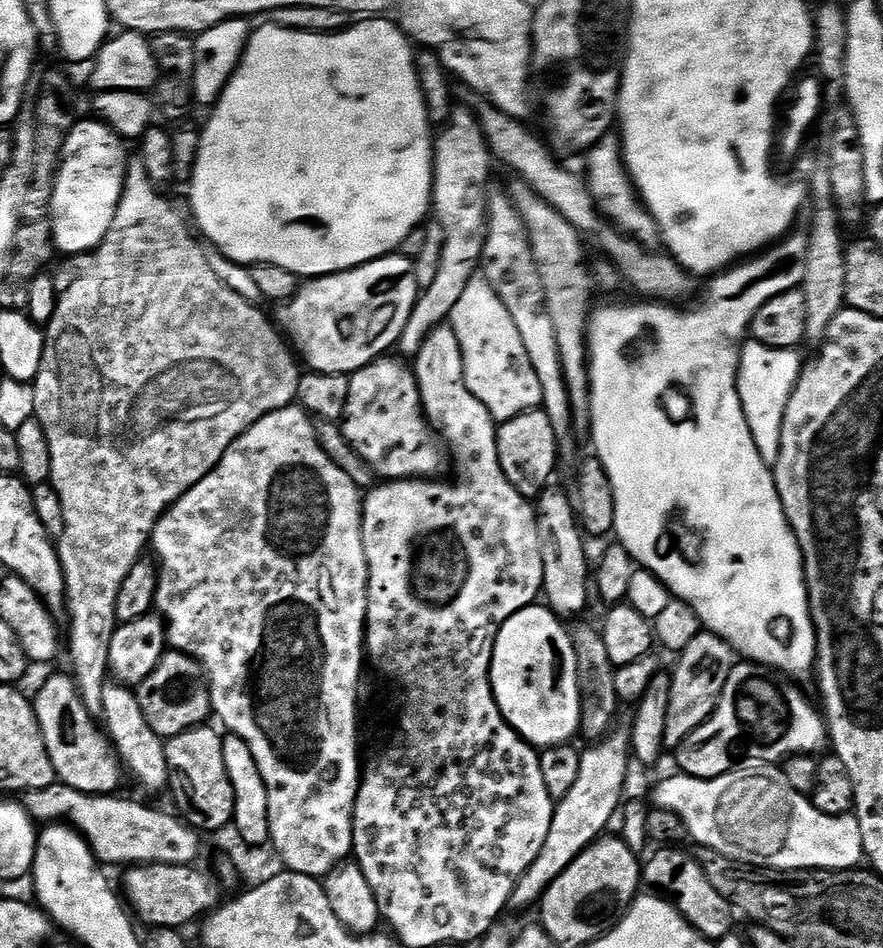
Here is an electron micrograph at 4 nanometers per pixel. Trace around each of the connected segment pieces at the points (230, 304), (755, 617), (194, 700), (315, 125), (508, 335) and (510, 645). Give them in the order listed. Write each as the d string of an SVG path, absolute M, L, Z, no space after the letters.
M139 158L129 159L128 173L124 179L124 193L118 202L118 210L114 214L114 222L110 222L110 230L103 242L92 252L84 252L71 261L76 277L68 284L68 289L61 291L56 298L56 309L52 320L46 325L42 362L38 366L38 374L31 385L34 392L34 418L42 426L44 437L50 450L51 486L58 494L58 502L62 502L62 522L64 529L58 537L60 565L64 571L64 594L66 597L66 613L68 612L68 632L66 628L66 656L72 659L71 675L80 692L80 701L86 706L89 716L100 718L104 715L102 694L109 679L108 655L110 642L115 634L118 621L116 619L116 603L118 590L122 590L122 582L126 582L126 574L142 559L149 547L154 526L162 518L162 514L170 506L182 498L226 454L226 450L254 422L266 418L266 414L274 414L274 410L289 407L296 400L296 392L300 389L302 375L301 365L290 347L289 341L282 335L275 323L268 321L263 307L254 305L242 294L234 294L230 286L221 282L214 270L202 255L200 240L194 235L189 221L180 217L180 212L167 200L160 196L161 189L146 172L146 166Z
M789 234L782 240L755 253L731 268L717 272L703 285L698 299L688 308L663 302L639 302L640 304L612 304L609 308L597 307L588 317L588 418L590 437L596 447L595 459L602 462L614 490L615 539L627 550L643 571L654 574L668 588L675 599L686 602L694 614L698 614L701 625L732 647L733 653L740 652L745 661L763 664L777 674L783 674L800 682L803 676L811 677L816 666L816 631L808 606L808 587L804 581L804 559L800 543L782 510L782 498L778 498L776 478L769 461L758 454L746 414L742 410L740 395L736 389L736 375L740 365L740 350L749 335L752 319L770 298L786 294L792 288L800 288L804 282L804 263L808 249L807 235Z
M165 651L158 666L154 666L152 673L139 684L135 693L150 730L161 738L177 736L189 728L199 728L207 721L204 720L207 716L213 715L204 670L194 656L187 656L185 652Z
M364 18L353 23L344 29L343 32L295 32L293 28L279 28L277 24L265 23L265 28L260 28L251 33L248 37L248 44L245 46L244 54L237 65L236 70L229 78L228 85L220 95L211 109L212 117L208 120L208 125L200 132L200 149L196 165L192 171L190 187L192 187L192 216L196 219L195 227L200 227L199 235L205 240L209 240L222 255L230 258L235 264L245 266L272 265L281 267L282 270L292 271L299 278L315 278L318 276L333 276L336 272L348 272L351 268L361 268L363 264L369 264L372 260L377 260L383 256L393 255L399 249L401 242L411 234L414 229L421 227L429 219L432 206L432 145L434 143L434 132L428 123L426 106L422 98L422 90L418 86L418 74L416 73L416 57L413 45L407 36L395 23L392 24L388 18Z
M478 274L470 278L462 298L454 306L450 323L462 348L466 386L490 410L493 420L503 422L541 407L542 386L538 386L538 374L534 374L534 366L526 358L522 338L506 306L502 306L502 298L494 294L494 286L490 286L485 276Z
M547 606L518 610L500 627L492 651L492 693L508 725L537 750L567 744L580 731L578 662L561 617Z

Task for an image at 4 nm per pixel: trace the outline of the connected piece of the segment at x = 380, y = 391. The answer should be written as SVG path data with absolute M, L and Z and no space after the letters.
M385 354L379 360L370 361L366 367L348 376L350 395L346 398L346 410L338 421L342 434L346 442L350 442L358 458L362 458L362 462L368 464L377 477L385 481L439 477L444 460L446 464L446 452L424 418L415 371L409 365L407 368L403 359L391 360L390 357L391 355Z

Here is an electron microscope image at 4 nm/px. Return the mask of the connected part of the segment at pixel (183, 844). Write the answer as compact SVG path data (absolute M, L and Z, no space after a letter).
M54 783L49 788L23 793L22 805L25 811L37 822L67 822L83 836L92 853L96 855L101 865L124 864L135 866L137 864L187 864L195 865L200 856L201 833L197 832L191 824L185 822L179 815L171 816L168 812L159 812L156 808L147 808L136 800L123 800L120 794L107 796L91 796L73 788L67 788L62 783Z

